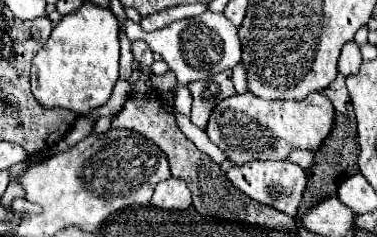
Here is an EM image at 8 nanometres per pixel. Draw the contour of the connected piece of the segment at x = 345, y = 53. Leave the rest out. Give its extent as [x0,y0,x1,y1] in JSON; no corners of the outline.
[339,41,361,77]

